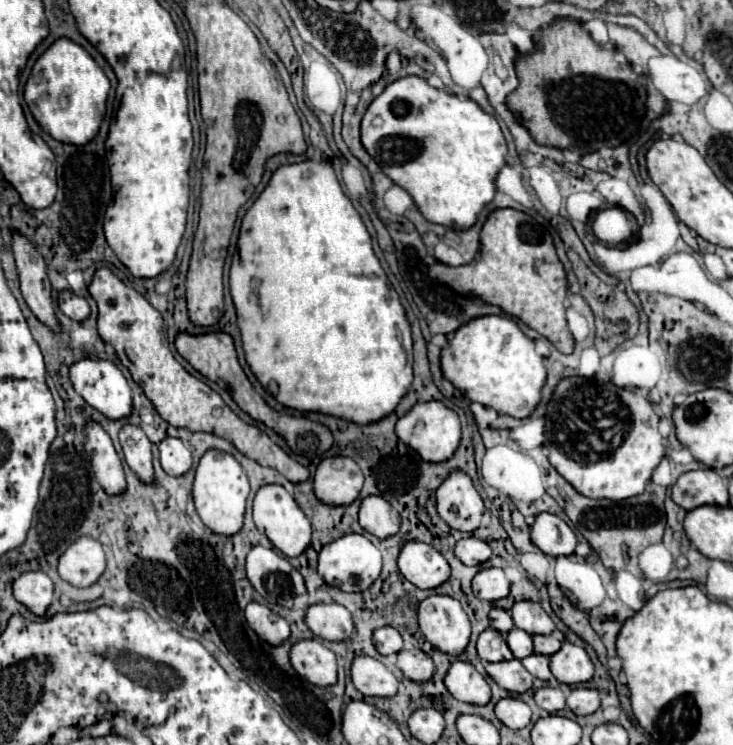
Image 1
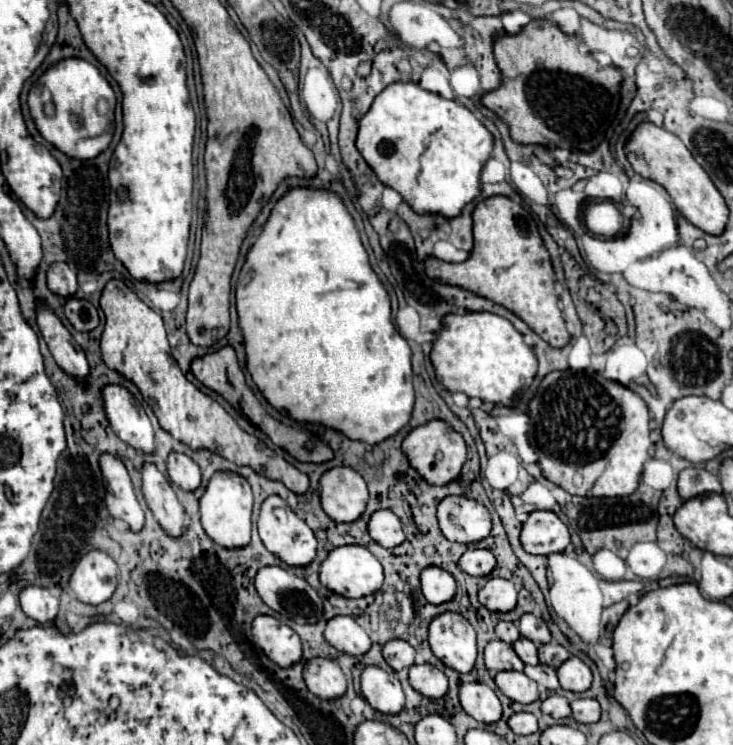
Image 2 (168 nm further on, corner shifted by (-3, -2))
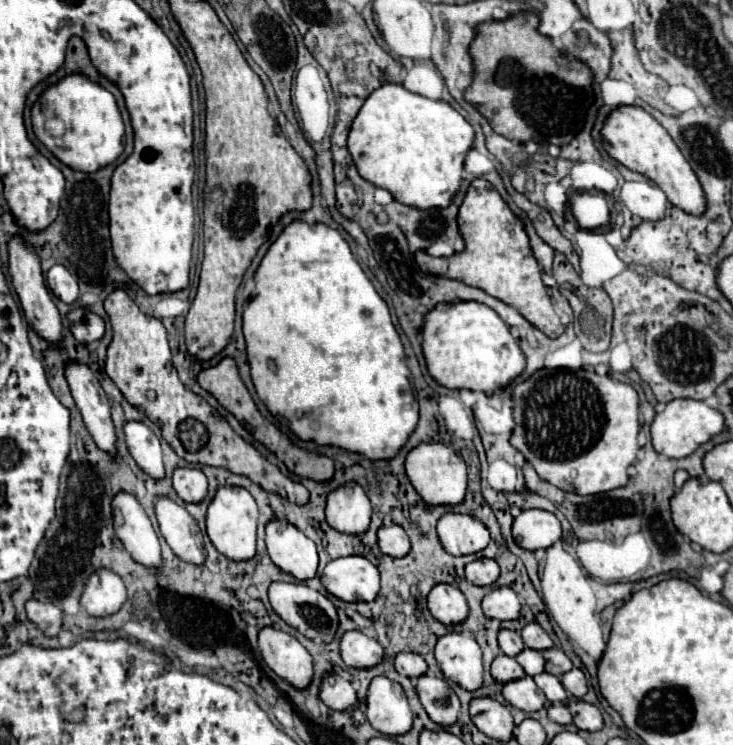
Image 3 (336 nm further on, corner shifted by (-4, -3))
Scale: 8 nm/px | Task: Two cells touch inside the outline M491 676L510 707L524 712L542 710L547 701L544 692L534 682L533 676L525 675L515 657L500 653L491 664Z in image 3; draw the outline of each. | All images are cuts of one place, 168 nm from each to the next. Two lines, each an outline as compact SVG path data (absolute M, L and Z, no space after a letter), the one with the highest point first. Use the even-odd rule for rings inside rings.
M500 653L491 664L491 676L498 686L512 683L525 676L524 670L515 657Z
M525 675L518 680L512 680L499 688L508 701L510 707L524 712L535 712L542 710L547 701L544 692L534 682L533 676Z

